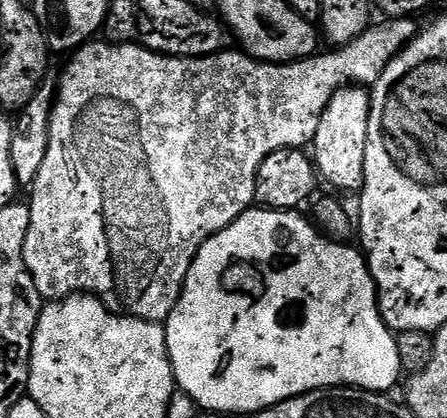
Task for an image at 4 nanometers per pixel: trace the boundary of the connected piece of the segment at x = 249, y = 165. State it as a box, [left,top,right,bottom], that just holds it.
[23,18,417,323]

